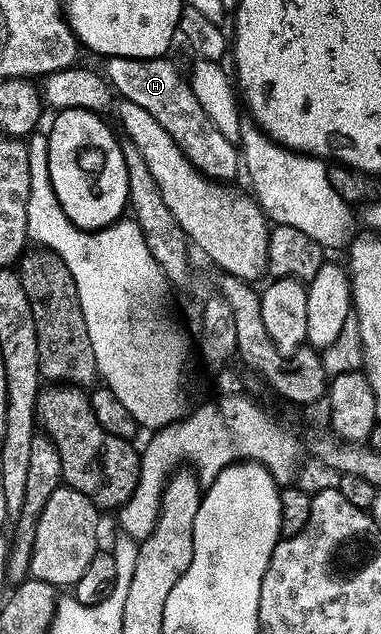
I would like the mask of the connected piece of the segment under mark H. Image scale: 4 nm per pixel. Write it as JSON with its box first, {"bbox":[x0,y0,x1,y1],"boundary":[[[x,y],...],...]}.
{"bbox":[104,55,240,181],"boundary":[[[111,55],[105,60],[106,71],[104,70],[104,75],[110,87],[122,99],[140,105],[140,109],[148,109],[148,113],[152,113],[152,117],[156,117],[156,121],[168,131],[172,141],[176,141],[176,145],[185,153],[192,166],[202,172],[207,179],[234,181],[234,178],[240,175],[240,151],[235,140],[224,137],[224,133],[220,133],[220,129],[216,129],[216,125],[212,125],[212,121],[208,121],[208,113],[204,113],[204,109],[200,109],[200,101],[196,101],[187,76],[183,72],[181,75],[177,65],[169,63],[168,60],[169,58],[166,57],[161,59],[129,59],[128,57]]]}

